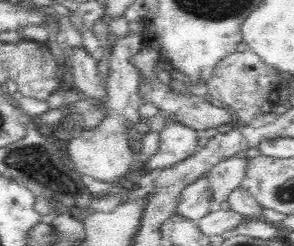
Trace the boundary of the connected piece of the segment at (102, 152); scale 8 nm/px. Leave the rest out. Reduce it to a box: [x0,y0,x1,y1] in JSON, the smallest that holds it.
[65,34,143,183]

